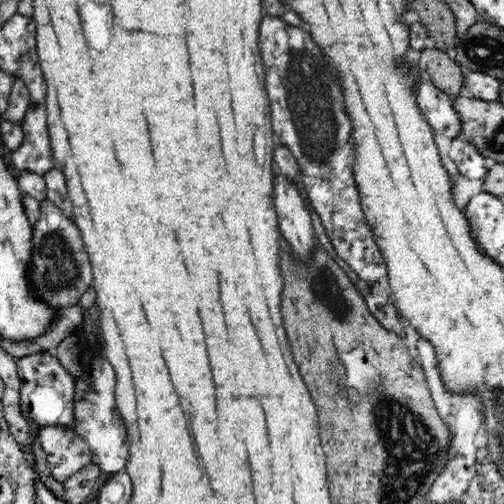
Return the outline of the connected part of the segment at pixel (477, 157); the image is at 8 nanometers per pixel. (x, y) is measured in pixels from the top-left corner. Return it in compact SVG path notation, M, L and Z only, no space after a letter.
M460 136L452 141L449 156L456 163L460 174L470 180L484 180L489 172L485 164L485 155L473 143L466 142Z

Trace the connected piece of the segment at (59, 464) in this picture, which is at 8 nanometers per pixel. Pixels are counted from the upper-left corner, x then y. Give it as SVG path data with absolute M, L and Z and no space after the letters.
M36 428L49 471L58 482L66 482L72 474L93 460L87 443L73 429Z

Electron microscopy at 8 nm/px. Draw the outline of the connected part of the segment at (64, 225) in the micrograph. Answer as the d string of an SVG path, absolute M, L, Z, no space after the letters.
M49 214L33 223L34 233L34 286L42 298L58 302L58 308L68 308L78 303L82 294L93 286L90 259L83 245L82 233L73 218Z

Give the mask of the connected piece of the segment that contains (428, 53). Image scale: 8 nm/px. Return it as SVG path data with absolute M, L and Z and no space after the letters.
M422 49L417 66L446 94L455 98L463 95L464 72L451 57L451 53L441 49Z

